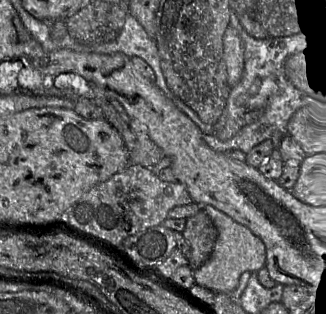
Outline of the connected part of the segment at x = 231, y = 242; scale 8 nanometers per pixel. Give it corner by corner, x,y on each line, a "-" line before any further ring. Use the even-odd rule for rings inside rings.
211,205
202,209
212,220
218,236
208,260
193,272
195,284
216,293
231,294
239,284
245,272
257,272
266,266
266,247
247,227
237,223
231,217

